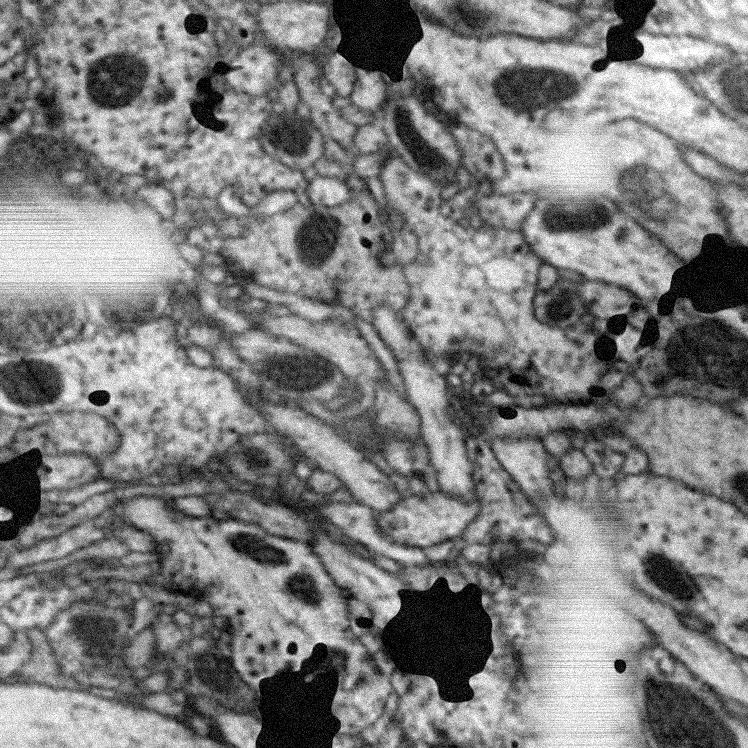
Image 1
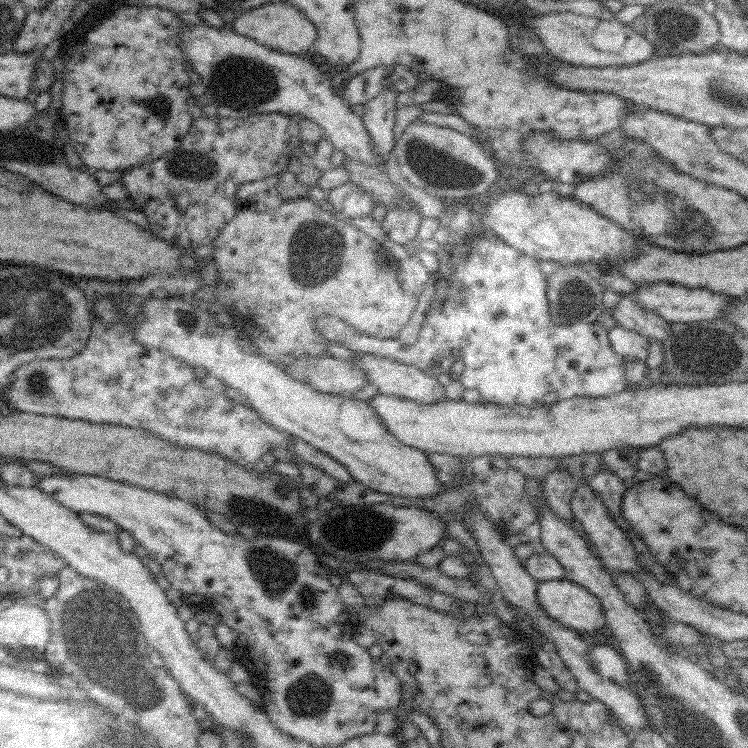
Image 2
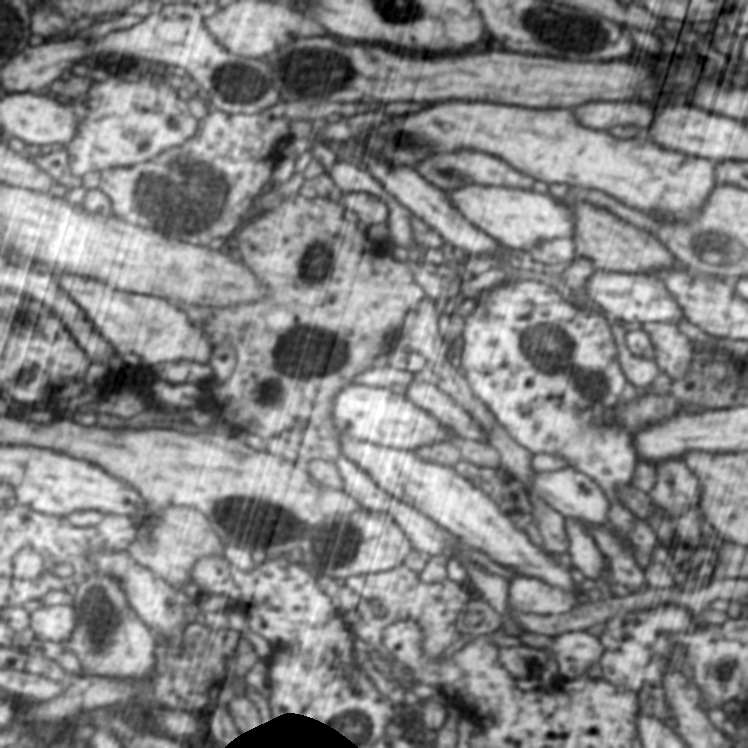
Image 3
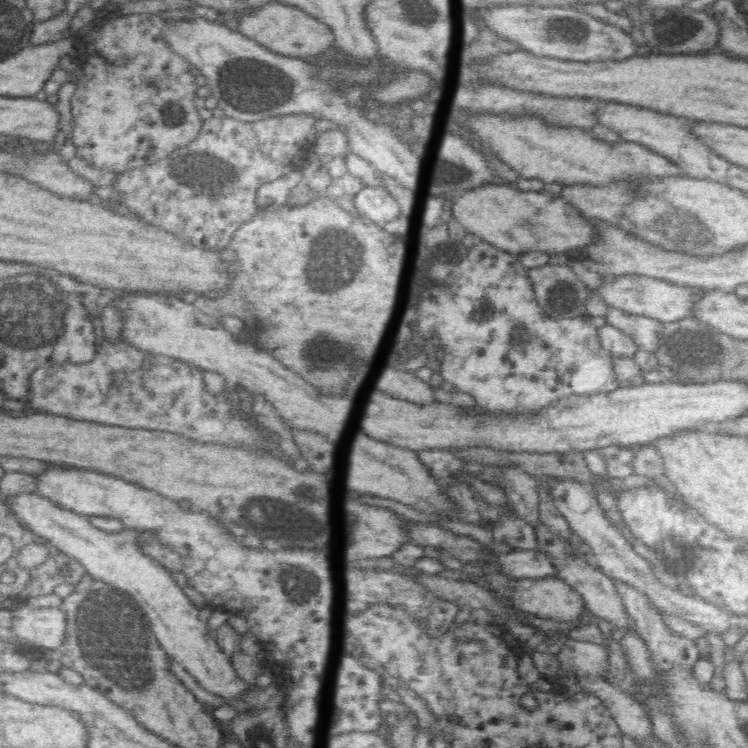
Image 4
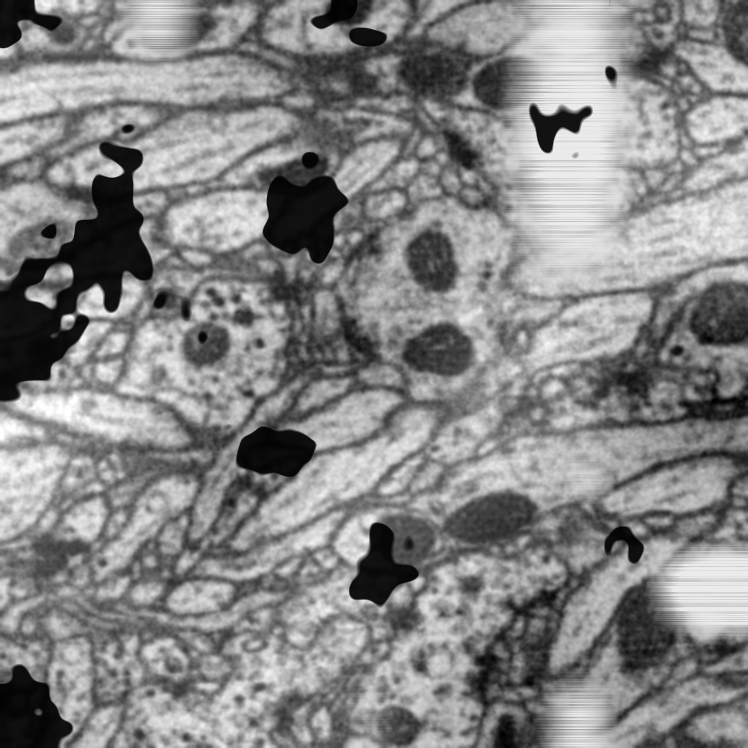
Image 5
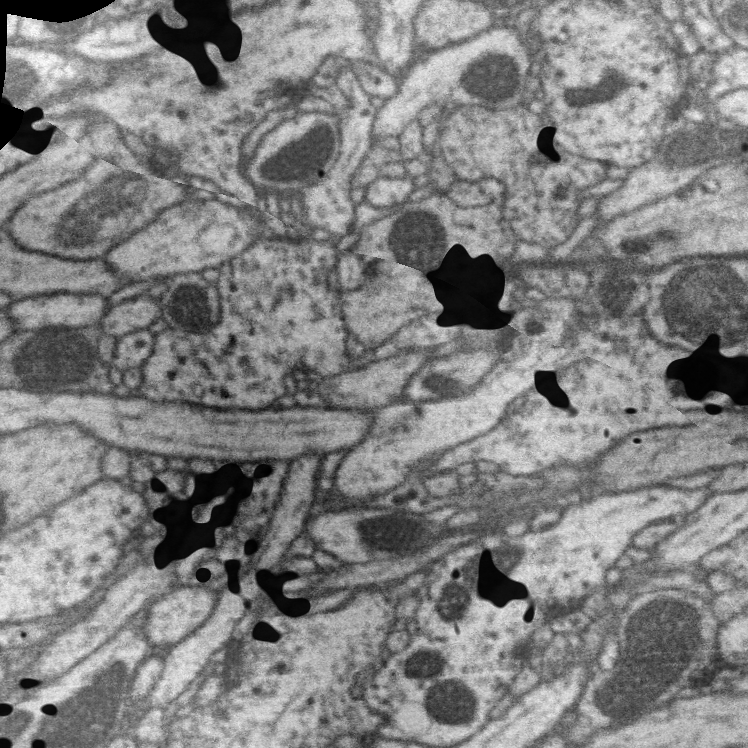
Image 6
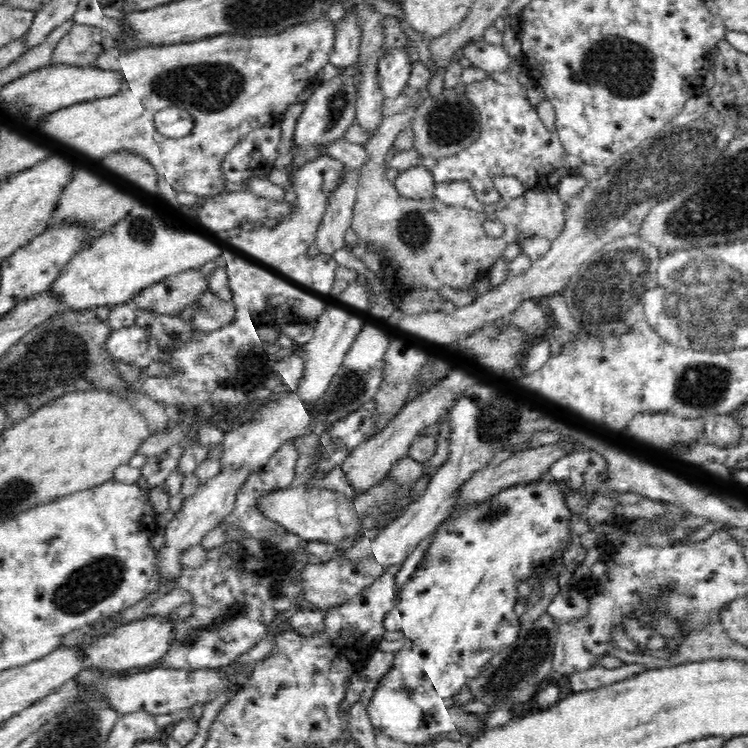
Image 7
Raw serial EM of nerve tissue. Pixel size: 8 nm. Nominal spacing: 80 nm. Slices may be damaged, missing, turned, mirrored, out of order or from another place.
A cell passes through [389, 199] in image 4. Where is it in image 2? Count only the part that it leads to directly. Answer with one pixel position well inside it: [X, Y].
[350, 199]

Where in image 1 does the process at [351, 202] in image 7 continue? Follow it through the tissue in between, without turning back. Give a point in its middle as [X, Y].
[404, 248]

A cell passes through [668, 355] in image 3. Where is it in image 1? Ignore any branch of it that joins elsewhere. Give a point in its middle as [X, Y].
[606, 302]

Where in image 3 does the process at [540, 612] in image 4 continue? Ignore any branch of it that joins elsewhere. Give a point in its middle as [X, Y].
[531, 596]

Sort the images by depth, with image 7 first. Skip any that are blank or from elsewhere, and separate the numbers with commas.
7, 1, 6, 2, 4, 5, 3

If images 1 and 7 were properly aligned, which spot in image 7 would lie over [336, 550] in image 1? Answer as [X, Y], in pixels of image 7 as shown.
[412, 519]

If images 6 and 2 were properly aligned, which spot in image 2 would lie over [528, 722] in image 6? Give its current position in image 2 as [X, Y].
[232, 716]

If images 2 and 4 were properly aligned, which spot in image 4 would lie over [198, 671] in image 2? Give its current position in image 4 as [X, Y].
[215, 674]

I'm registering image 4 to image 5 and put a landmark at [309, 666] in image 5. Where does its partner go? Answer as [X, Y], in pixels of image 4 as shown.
[421, 663]

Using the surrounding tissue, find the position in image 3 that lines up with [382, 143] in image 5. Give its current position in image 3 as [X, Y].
[365, 143]

